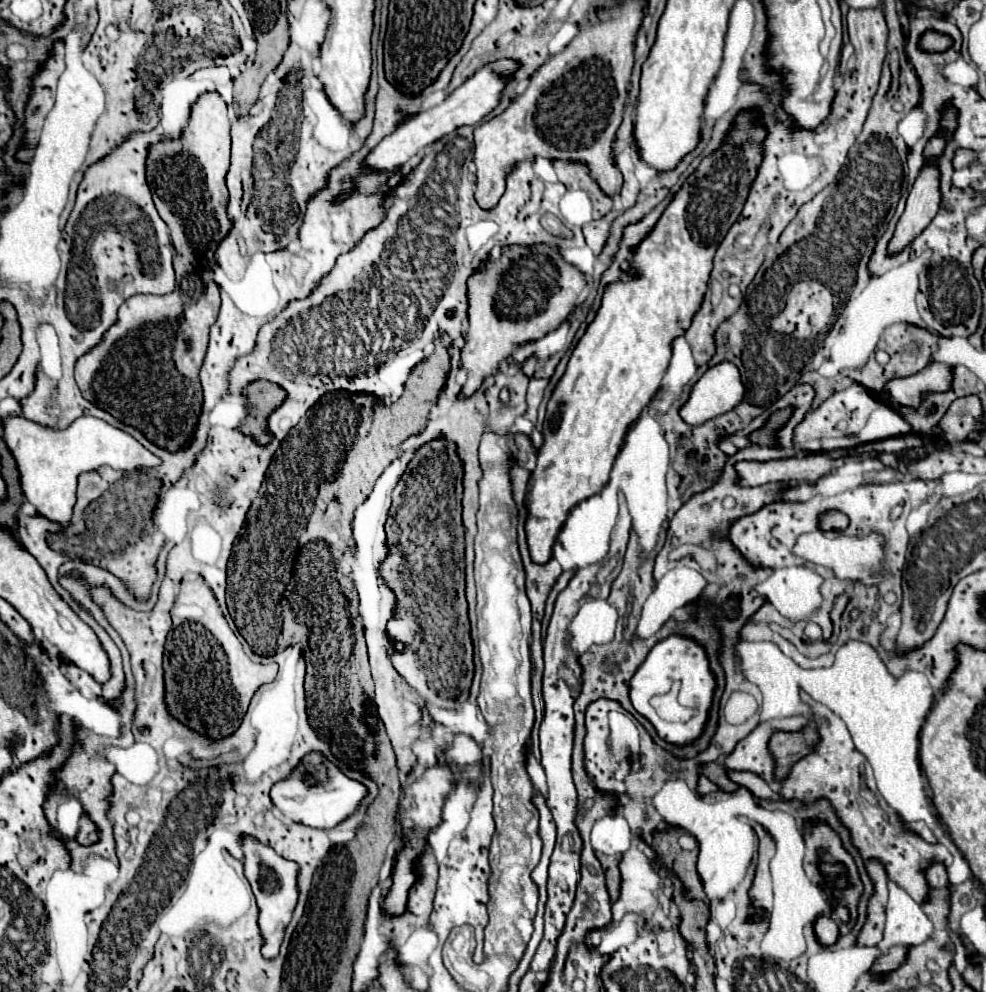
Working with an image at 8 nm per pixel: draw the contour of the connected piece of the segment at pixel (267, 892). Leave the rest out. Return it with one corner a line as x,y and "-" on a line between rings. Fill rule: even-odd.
244,835
240,839
242,851
244,851
244,875
252,885
252,891
256,895
258,907
260,907
260,931
264,937
264,947
262,947
262,955
272,959
278,955
278,947
284,935
286,925
292,919
292,911
294,905
298,901
298,893
296,893
296,873
298,873
298,865
292,861
282,859
276,851
272,851
272,847
256,841
250,835

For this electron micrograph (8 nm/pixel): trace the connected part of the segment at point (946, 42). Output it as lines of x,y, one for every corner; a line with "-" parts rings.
926,33
922,37
922,47
928,51
944,51
950,47
950,39
946,39
946,35
938,35
938,33

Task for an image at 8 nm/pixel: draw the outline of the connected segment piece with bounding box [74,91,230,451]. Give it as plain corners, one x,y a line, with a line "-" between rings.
206,91
204,95
198,97
198,101
192,105
190,109
190,117
188,117
188,125
186,129
182,131
180,137
176,139
162,139
154,145
148,147
148,157
146,157
146,181
148,181
148,187
152,191
152,199
154,199
154,205
162,217
162,221
168,225
170,229
170,235
172,235
172,243
176,247
176,259
174,259
174,269
176,269
176,289
168,295
134,295
130,299
126,299
120,309
118,309
118,317
116,317
116,323
104,331
102,335
102,341
92,347
90,351
86,351
84,355
78,357
76,361
76,367
74,367
74,375
76,375
76,383
82,391
82,395
94,403
96,407
100,409
106,409
108,413
112,413
114,417
118,417
122,423
128,423
136,429
140,429
150,441
154,441
156,445
160,447
166,447
170,451
178,449
180,445
186,443
188,435
192,433
194,429
194,423
198,419
198,413
200,413
200,405
202,405
202,387
198,383
198,367
202,365
202,357
206,353
206,345
208,345
208,329
210,325
216,321
218,317
218,309
220,309
220,293
218,293
218,285
214,283
212,279
212,273
206,273
208,271
208,257
212,257
216,245
218,245
218,239
226,237
228,229
230,229
230,221
226,217
226,201
228,201
228,189
226,189
226,183
224,183
224,175
228,171
228,161
230,159
230,119
228,119
228,111
226,111
226,101
220,97
218,91

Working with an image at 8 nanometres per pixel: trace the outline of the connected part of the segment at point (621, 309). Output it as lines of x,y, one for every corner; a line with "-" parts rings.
742,109
736,115
734,129
724,137
722,147
704,157
700,167
684,181
680,191
674,193
656,225
636,247
632,247
630,265
626,267
628,279
614,281
604,287
600,309
574,347
568,367
546,405
546,423
542,429
544,441
538,449
536,469
530,475
526,497
526,507
530,511
526,521
526,539
536,563
546,563
550,559
552,543
566,521
568,511
590,495
600,493
600,489
608,483
614,459
630,423
640,415
642,407
660,387
672,355
670,343
690,325
690,315
694,315
706,291
714,251
738,219
748,199
750,185
758,175
758,167
764,157
764,139
768,135
768,129
760,119
762,115
758,109

